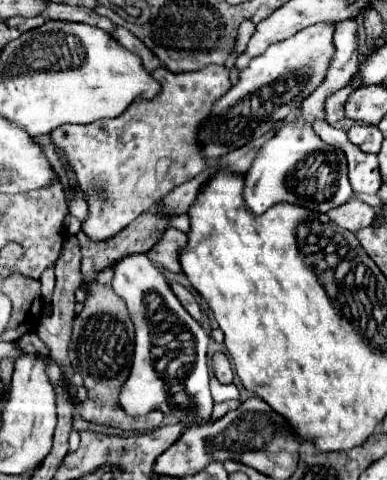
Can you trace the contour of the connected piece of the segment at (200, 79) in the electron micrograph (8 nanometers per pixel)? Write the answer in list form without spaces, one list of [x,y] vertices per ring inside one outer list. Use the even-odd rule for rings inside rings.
[[[208,66],[200,72],[188,72],[188,74],[170,74],[164,68],[156,68],[152,76],[160,82],[162,92],[146,102],[134,102],[120,118],[110,120],[98,120],[92,124],[64,124],[56,130],[52,130],[52,142],[58,150],[64,152],[68,164],[72,166],[78,184],[82,192],[88,198],[88,220],[82,224],[82,230],[92,240],[108,240],[120,230],[124,230],[134,218],[138,218],[142,212],[152,208],[164,194],[172,192],[176,186],[192,180],[208,162],[200,154],[200,146],[196,142],[198,126],[208,118],[212,104],[232,86],[230,72],[226,66]],[[94,184],[100,184],[108,188],[108,198],[96,198]]]

